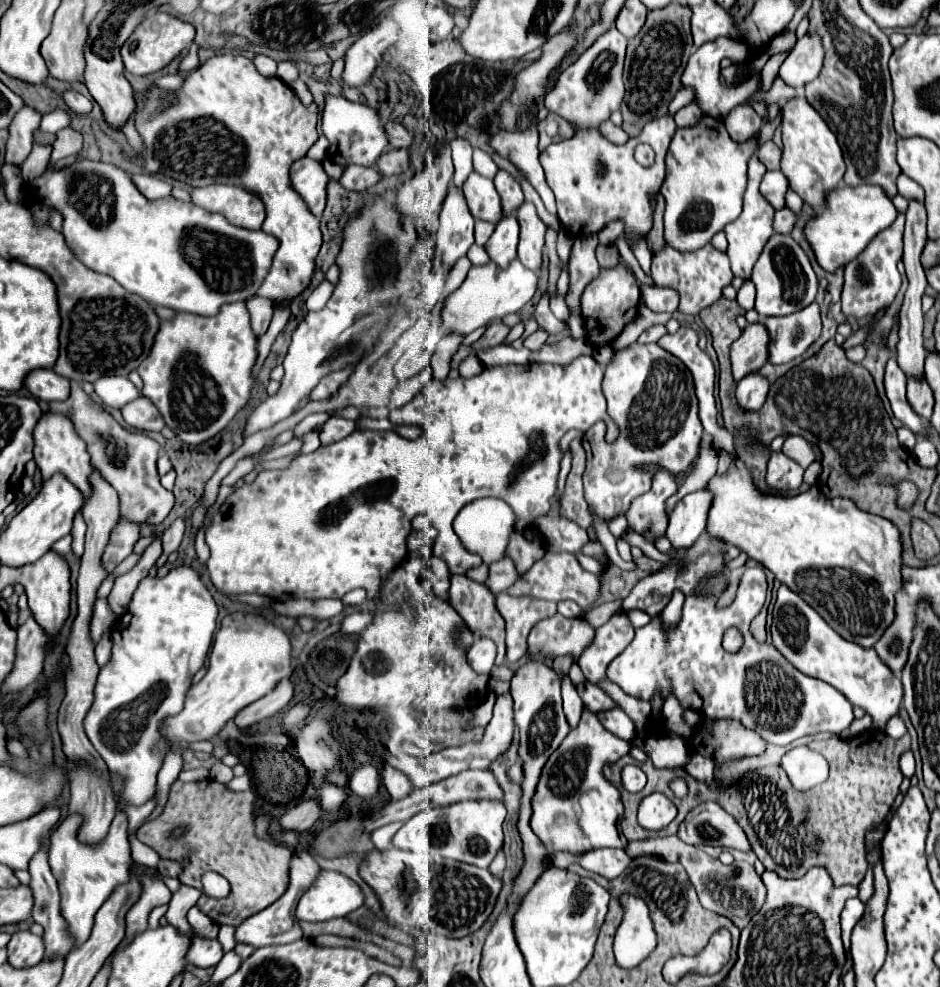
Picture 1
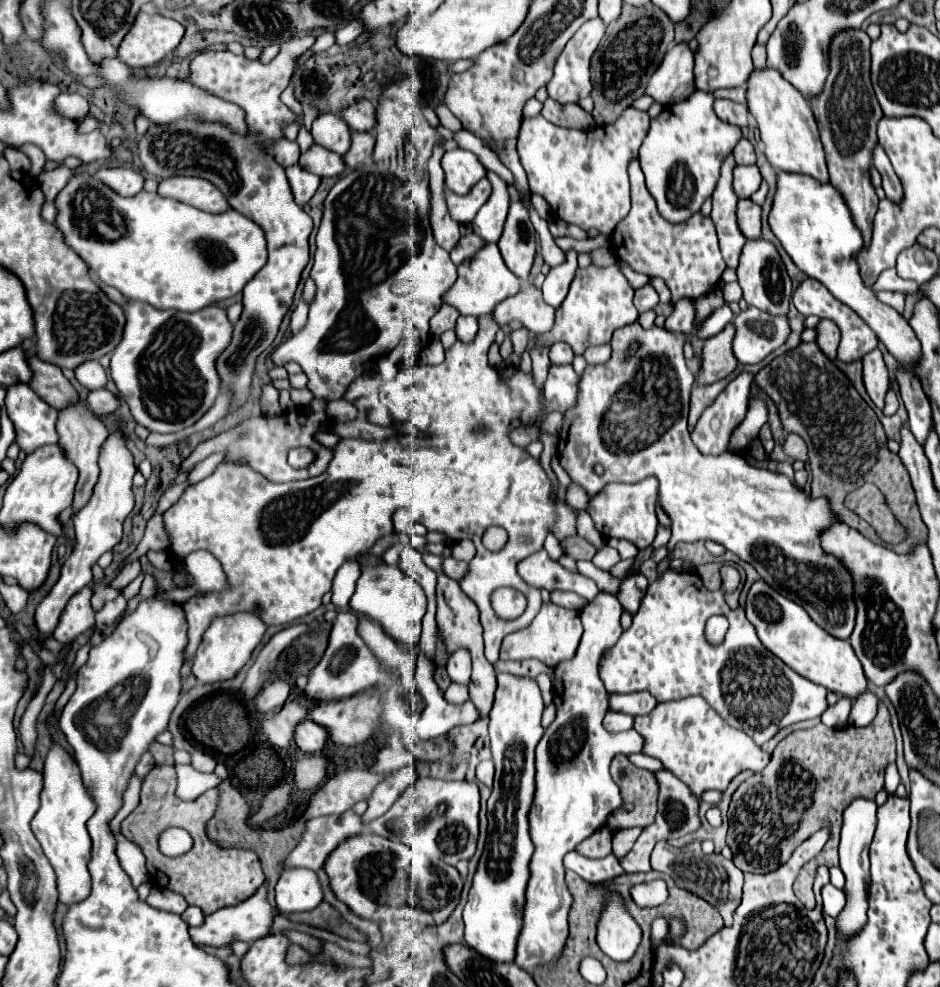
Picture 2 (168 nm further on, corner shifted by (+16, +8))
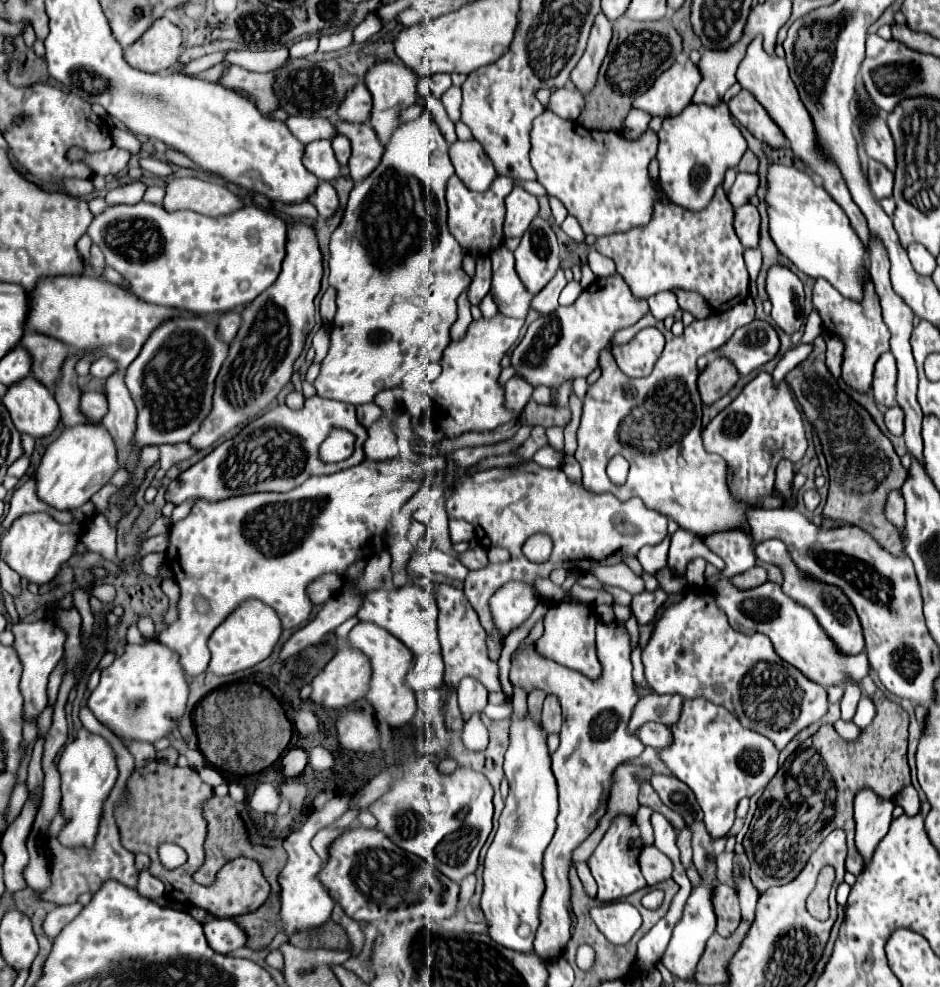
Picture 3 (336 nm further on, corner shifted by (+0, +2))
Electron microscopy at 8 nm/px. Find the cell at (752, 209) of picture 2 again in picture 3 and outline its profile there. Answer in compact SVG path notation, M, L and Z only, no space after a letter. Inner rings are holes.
M742 205L734 211L734 231L744 247L758 247L760 215L754 205Z

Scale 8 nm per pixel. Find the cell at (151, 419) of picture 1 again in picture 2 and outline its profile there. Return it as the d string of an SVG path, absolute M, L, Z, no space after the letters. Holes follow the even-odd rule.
M98 389L98 391L90 391L88 395L88 407L96 413L96 415L112 415L120 409L120 397L110 393L108 389Z

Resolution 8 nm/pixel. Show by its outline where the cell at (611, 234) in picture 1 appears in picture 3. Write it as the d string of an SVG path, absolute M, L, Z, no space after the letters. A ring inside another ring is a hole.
M568 283L568 285L562 289L562 295L560 295L560 305L572 305L580 293L582 293L580 285L576 285L576 283Z

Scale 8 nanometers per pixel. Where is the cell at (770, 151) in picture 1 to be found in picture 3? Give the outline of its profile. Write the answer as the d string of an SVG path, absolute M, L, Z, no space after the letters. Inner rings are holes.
M746 151L738 163L738 171L746 171L746 173L756 173L758 169L758 159L754 157L752 151Z

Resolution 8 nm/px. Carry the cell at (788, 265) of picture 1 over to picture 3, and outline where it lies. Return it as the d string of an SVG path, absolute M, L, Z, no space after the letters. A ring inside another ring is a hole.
M772 267L766 277L766 289L772 301L772 319L784 333L794 333L804 323L802 281L786 267Z

